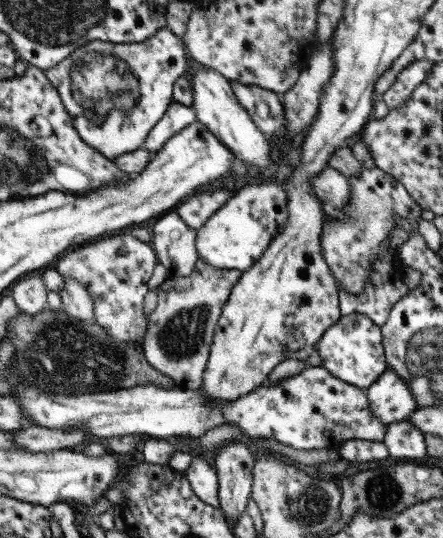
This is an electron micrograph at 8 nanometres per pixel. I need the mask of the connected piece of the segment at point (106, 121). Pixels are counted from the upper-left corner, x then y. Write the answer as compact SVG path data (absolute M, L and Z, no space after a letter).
M163 26L139 43L87 42L74 49L67 58L45 69L43 74L59 94L79 138L97 149L107 160L113 161L123 153L131 153L142 147L149 130L163 117L172 101L171 85L177 77L185 75L184 55L181 38Z

